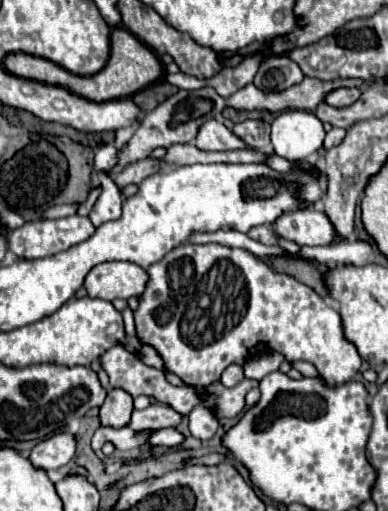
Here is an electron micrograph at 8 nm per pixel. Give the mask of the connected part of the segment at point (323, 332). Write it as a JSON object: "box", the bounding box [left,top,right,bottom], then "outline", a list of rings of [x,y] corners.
{"box":[135,244,361,386],"outline":[[[183,244],[147,268],[147,272],[147,290],[135,310],[137,336],[141,342],[155,346],[167,370],[175,372],[185,384],[209,386],[221,378],[221,372],[229,364],[243,364],[253,352],[259,354],[265,350],[281,352],[289,362],[311,362],[329,386],[349,382],[361,368],[357,348],[343,336],[339,312],[329,308],[315,290],[289,274],[275,272],[249,250],[221,244]]]}

